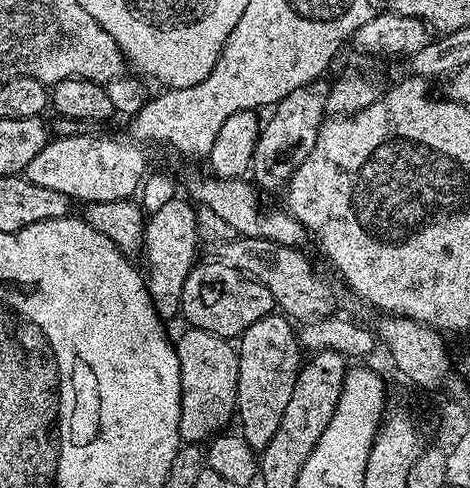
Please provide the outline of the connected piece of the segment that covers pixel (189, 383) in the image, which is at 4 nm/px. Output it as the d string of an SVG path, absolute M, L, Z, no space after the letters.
M186 327L184 331L175 340L181 383L179 434L185 442L205 442L218 435L229 419L234 419L239 374L237 350L230 341L207 330Z

